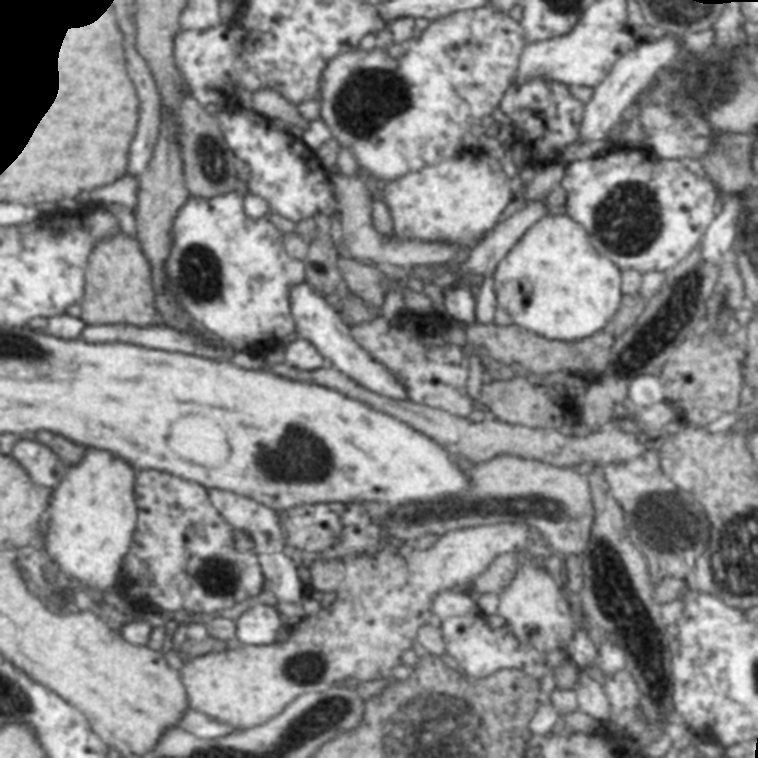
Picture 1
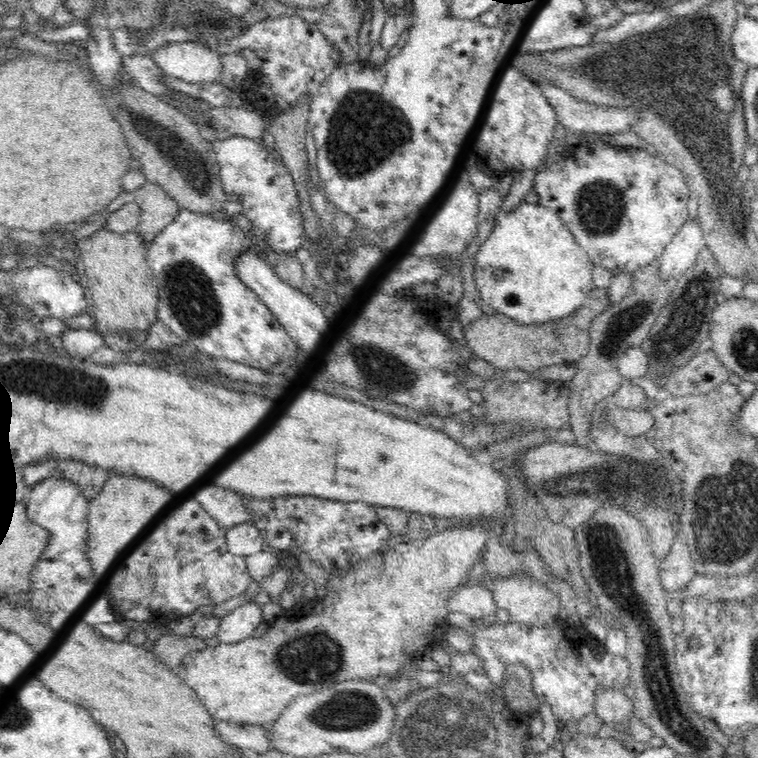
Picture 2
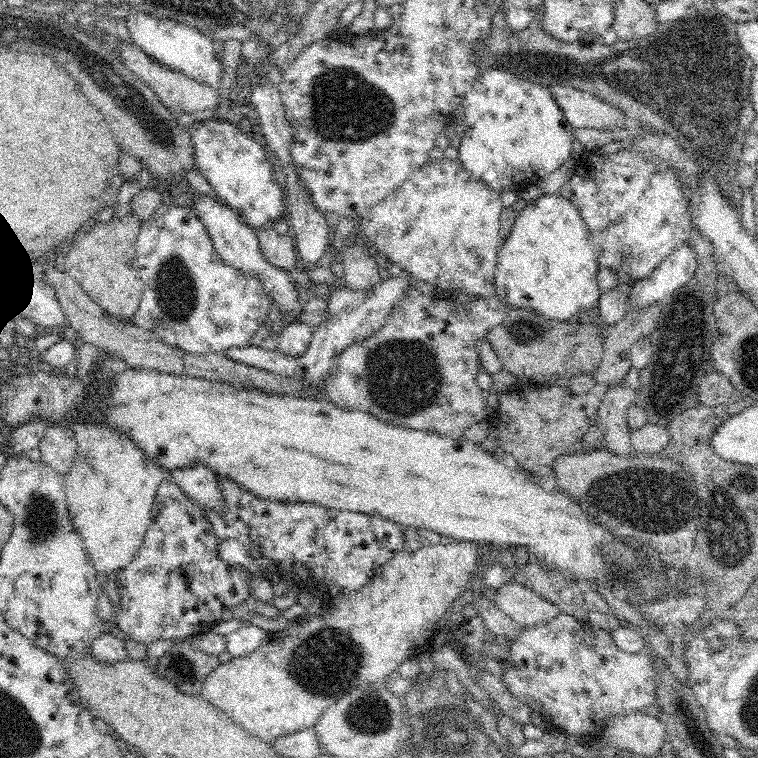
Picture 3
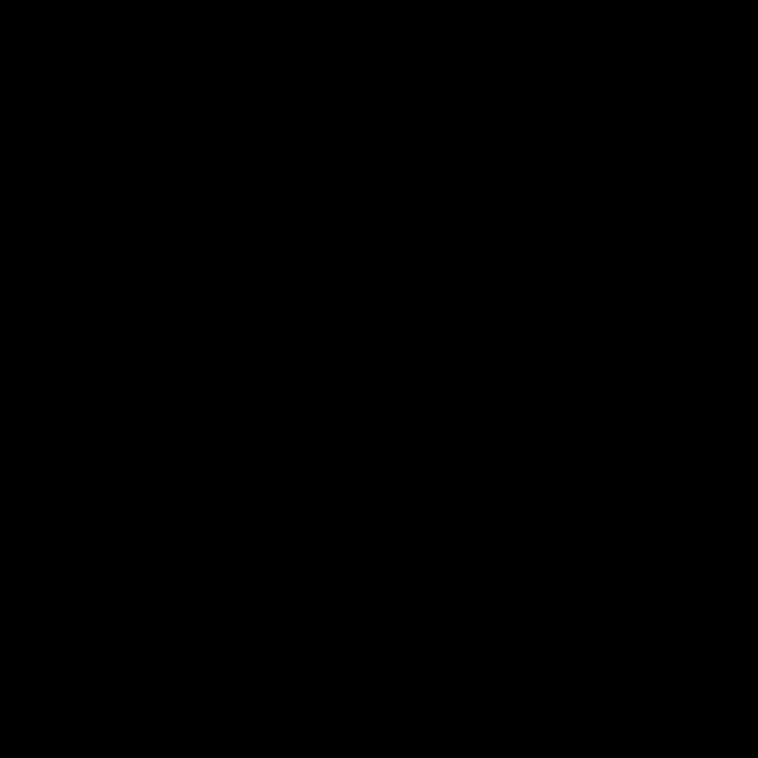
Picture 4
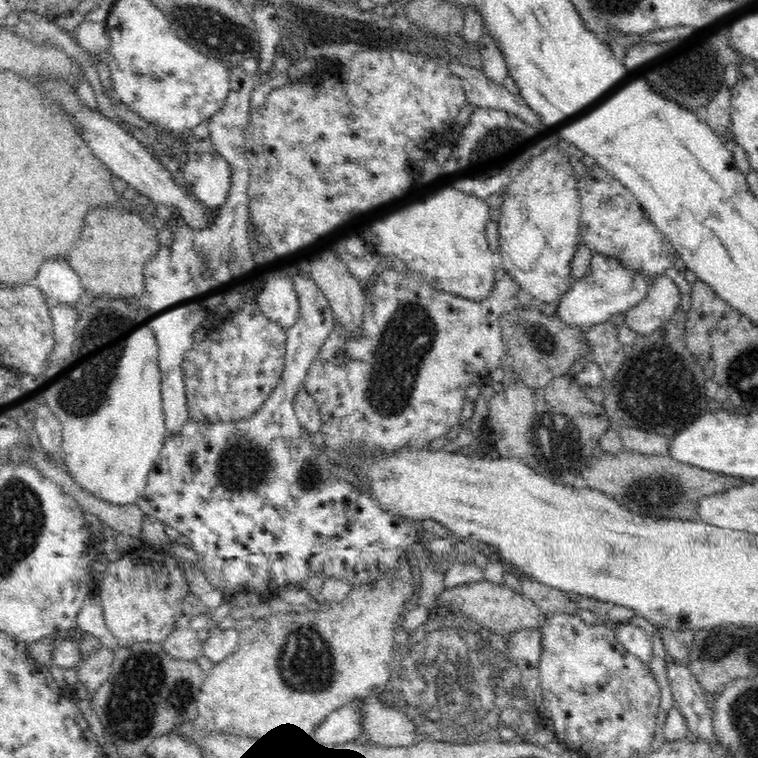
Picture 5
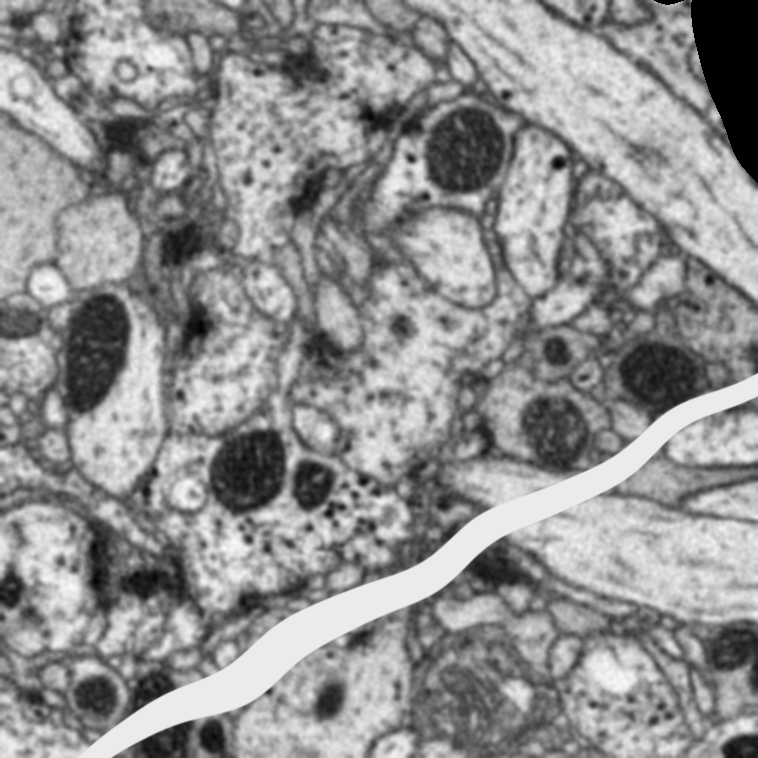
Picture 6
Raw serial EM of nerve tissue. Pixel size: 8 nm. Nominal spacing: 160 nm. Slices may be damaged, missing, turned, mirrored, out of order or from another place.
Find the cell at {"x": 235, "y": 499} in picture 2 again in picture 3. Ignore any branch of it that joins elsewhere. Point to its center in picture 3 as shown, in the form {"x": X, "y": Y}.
{"x": 199, "y": 481}

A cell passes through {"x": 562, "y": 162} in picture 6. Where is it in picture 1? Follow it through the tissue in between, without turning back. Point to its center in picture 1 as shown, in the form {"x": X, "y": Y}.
{"x": 554, "y": 283}

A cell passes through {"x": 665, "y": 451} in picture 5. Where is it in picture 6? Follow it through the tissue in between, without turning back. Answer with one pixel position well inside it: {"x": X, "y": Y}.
{"x": 631, "y": 423}

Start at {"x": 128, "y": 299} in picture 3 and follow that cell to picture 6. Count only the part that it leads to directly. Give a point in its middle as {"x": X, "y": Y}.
{"x": 99, "y": 241}

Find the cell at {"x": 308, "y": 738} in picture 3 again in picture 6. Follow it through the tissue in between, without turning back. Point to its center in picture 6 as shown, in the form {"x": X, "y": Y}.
{"x": 396, "y": 749}

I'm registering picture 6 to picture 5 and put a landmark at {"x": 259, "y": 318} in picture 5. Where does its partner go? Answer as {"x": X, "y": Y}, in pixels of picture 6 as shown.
{"x": 251, "y": 317}

